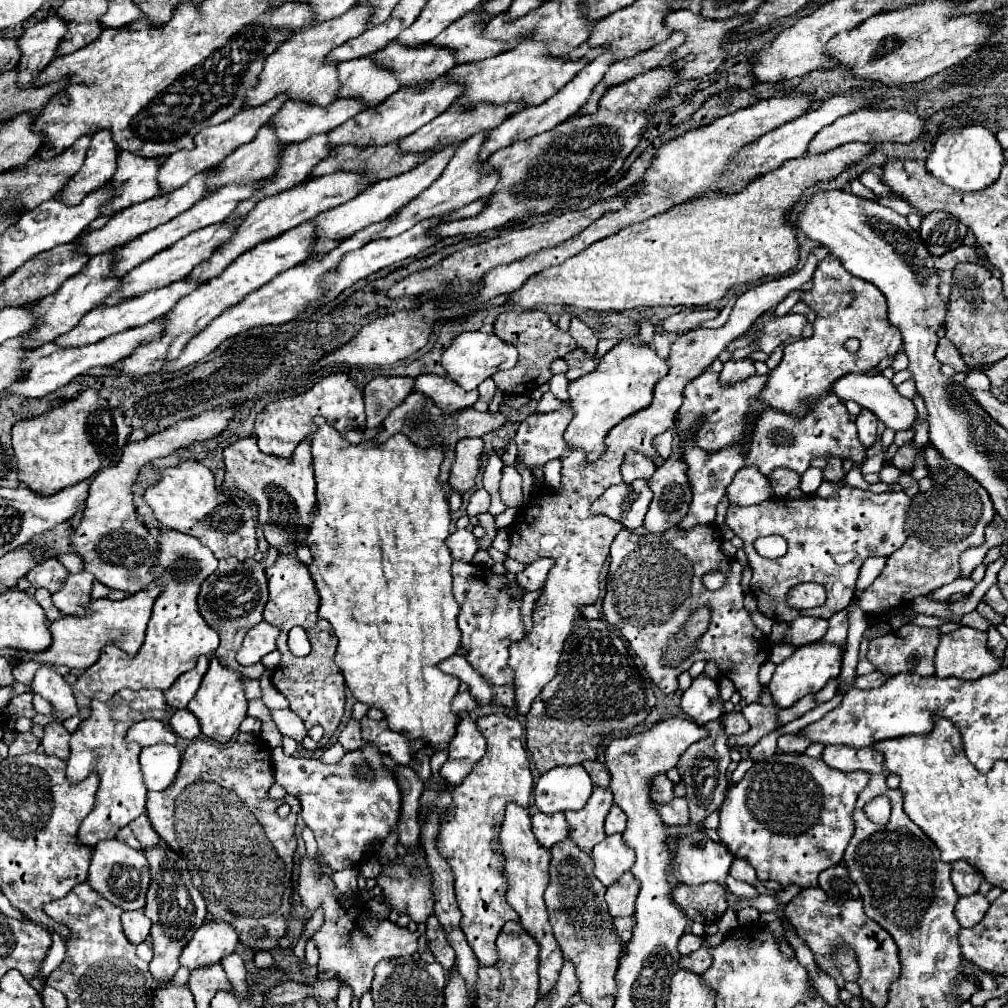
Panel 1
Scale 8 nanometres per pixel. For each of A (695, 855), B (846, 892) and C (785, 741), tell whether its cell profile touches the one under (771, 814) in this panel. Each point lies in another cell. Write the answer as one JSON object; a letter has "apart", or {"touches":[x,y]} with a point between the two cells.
{"A":{"touches":[729,850]},"B":{"touches":[824,870]},"C":{"touches":[790,752]}}

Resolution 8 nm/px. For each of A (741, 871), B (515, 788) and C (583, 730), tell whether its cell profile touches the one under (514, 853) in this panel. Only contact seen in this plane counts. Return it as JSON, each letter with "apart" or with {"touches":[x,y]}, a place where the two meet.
{"A":"apart","B":{"touches":[503,859]},"C":"apart"}

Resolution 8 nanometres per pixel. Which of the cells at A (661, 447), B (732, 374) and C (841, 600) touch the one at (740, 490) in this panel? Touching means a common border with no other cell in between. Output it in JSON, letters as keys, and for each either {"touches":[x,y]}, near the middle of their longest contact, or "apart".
{"A":"apart","B":"apart","C":{"touches":[752,503]}}

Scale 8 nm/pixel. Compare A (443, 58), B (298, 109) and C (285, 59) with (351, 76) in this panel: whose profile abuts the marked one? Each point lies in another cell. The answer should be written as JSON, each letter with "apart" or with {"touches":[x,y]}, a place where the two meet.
{"A":{"touches":[393,70]},"B":{"touches":[354,98]},"C":{"touches":[338,79]}}

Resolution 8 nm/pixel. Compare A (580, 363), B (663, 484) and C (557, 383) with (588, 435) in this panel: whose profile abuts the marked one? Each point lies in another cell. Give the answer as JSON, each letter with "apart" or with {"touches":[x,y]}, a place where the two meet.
{"A":{"touches":[587,373]},"B":"apart","C":{"touches":[567,391]}}

